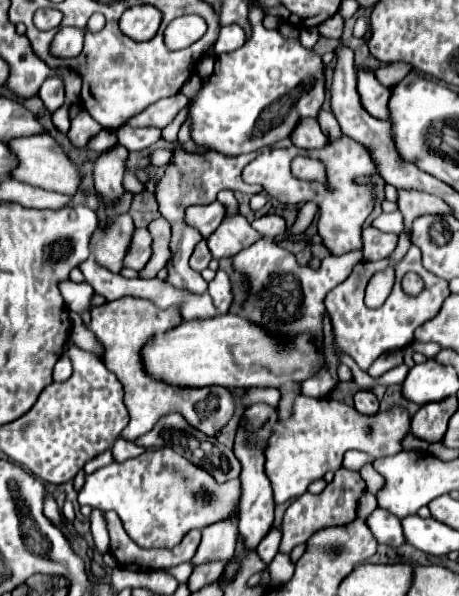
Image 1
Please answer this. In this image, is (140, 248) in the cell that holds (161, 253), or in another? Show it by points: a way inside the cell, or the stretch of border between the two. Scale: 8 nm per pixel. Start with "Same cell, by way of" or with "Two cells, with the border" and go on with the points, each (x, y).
Two cells, with the border (138, 271), (141, 271), (144, 268), (144, 265), (148, 263), (151, 257), (151, 235), (147, 229)

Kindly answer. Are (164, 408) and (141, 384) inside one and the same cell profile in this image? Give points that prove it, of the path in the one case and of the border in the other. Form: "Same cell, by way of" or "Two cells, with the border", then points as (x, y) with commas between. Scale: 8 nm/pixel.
Same cell, by way of (147, 401)

